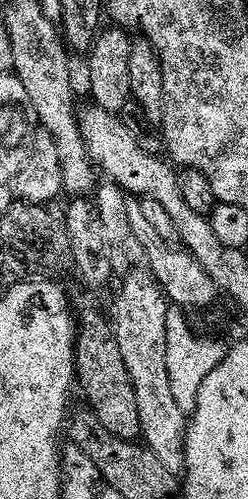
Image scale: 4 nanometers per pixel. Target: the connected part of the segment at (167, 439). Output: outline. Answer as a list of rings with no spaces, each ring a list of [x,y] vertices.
[[[134,269],[124,276],[121,288],[117,291],[117,301],[111,314],[115,341],[119,341],[119,353],[123,356],[123,365],[127,365],[127,374],[131,376],[131,385],[135,385],[135,406],[139,408],[140,438],[144,446],[168,469],[177,473],[185,465],[185,425],[187,412],[182,409],[171,394],[171,381],[167,377],[167,298],[156,280],[141,269]]]

